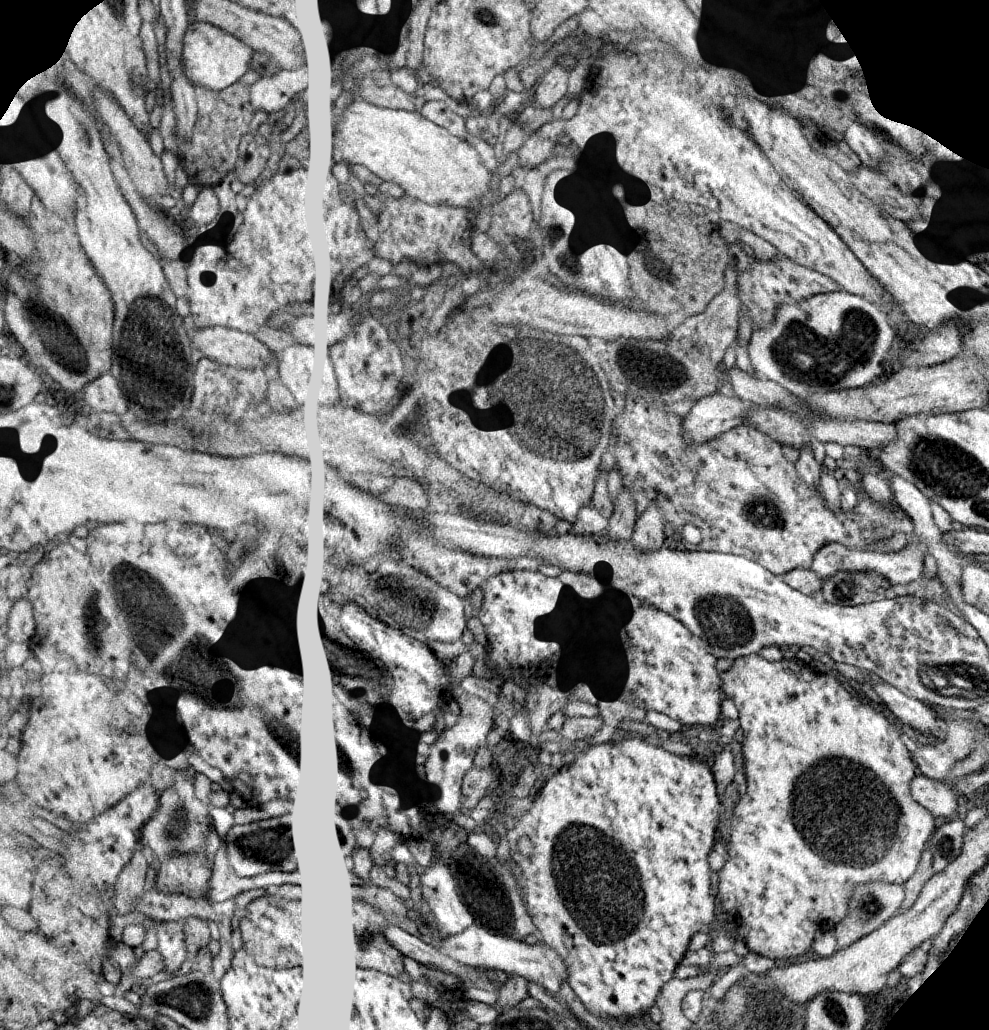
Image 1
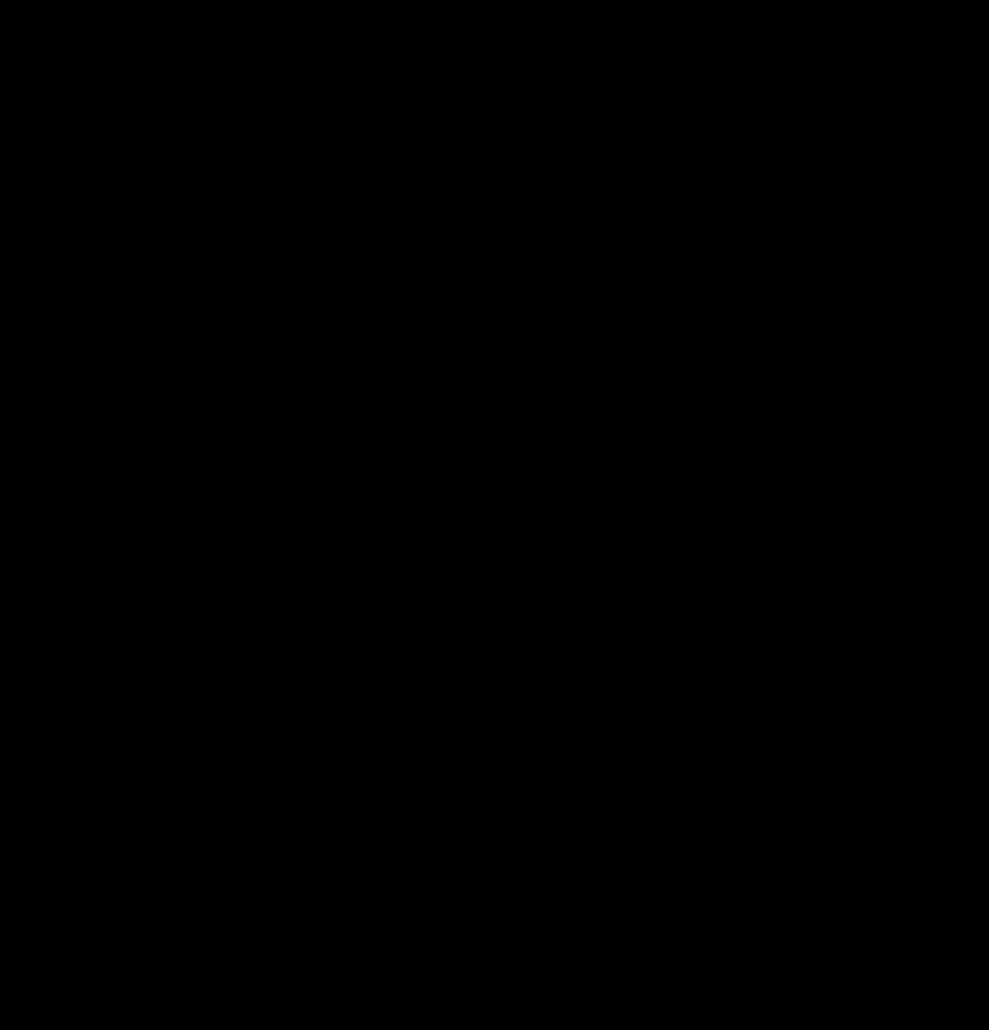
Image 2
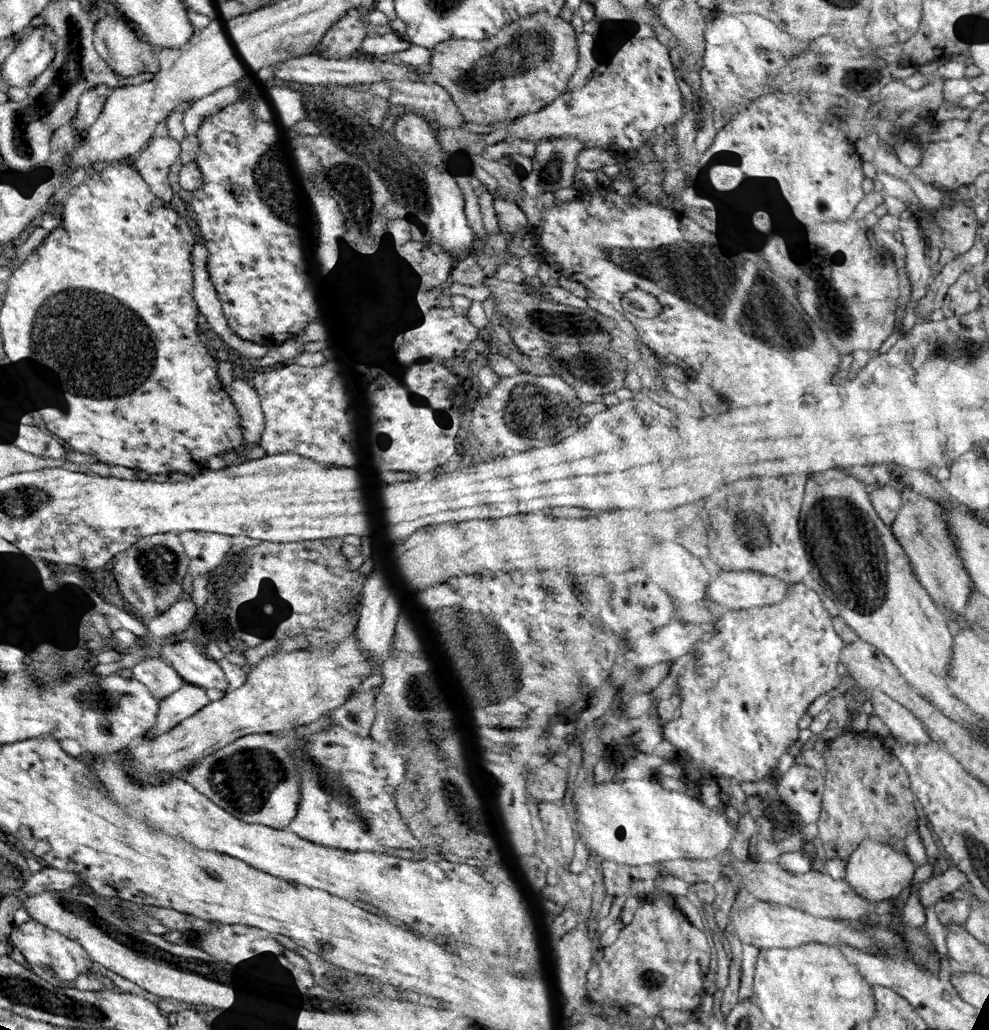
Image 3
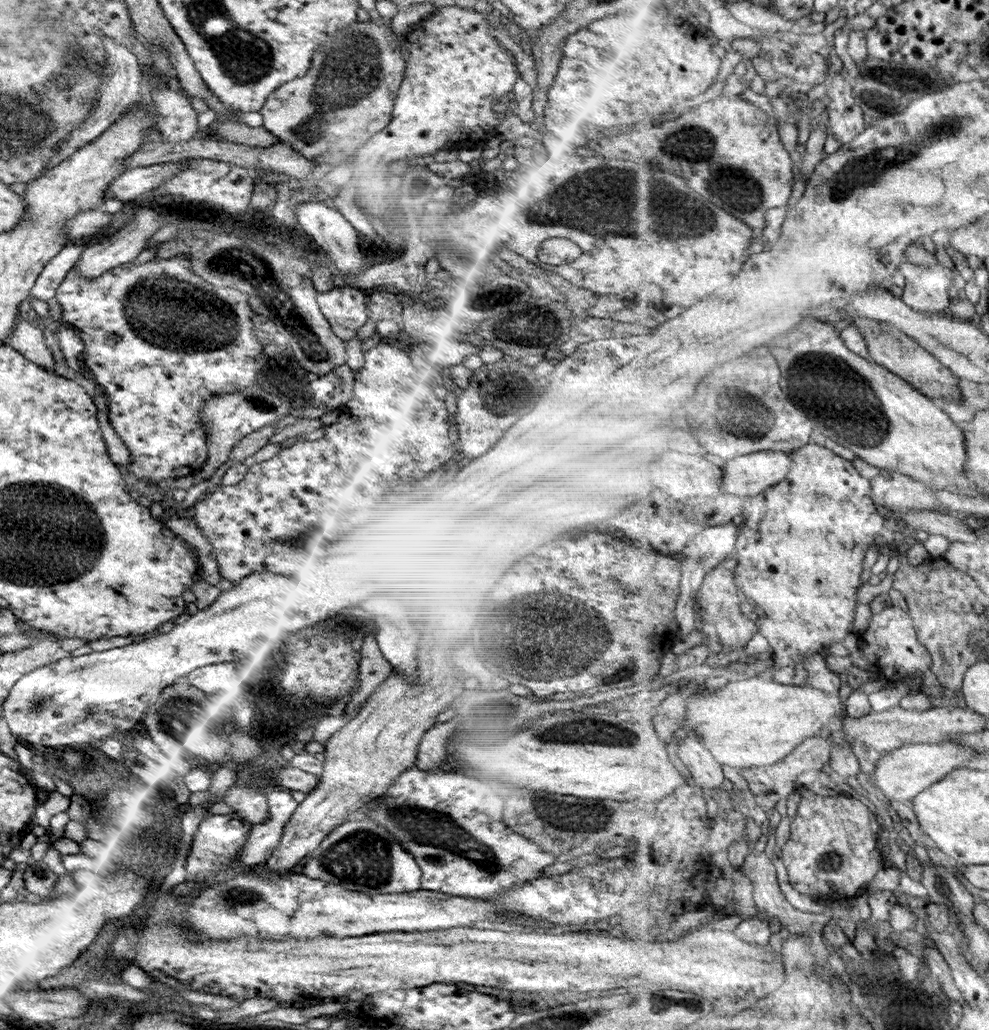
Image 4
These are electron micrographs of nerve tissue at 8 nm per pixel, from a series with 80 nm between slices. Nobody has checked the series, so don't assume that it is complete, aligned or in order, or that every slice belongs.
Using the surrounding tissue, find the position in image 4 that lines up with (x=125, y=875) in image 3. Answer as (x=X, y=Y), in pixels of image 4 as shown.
(x=296, y=986)

